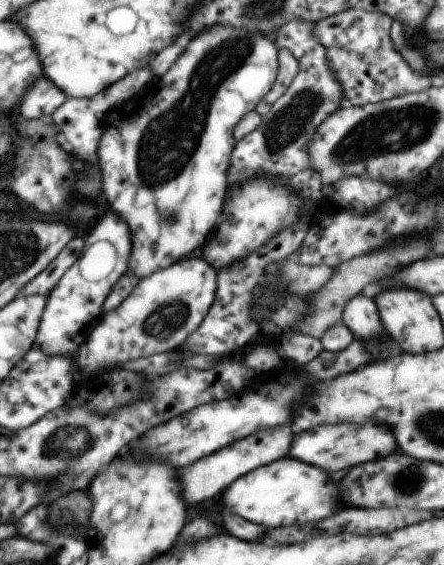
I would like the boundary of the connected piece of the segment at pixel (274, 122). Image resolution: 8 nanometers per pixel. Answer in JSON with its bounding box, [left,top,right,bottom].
[229,20,346,205]

